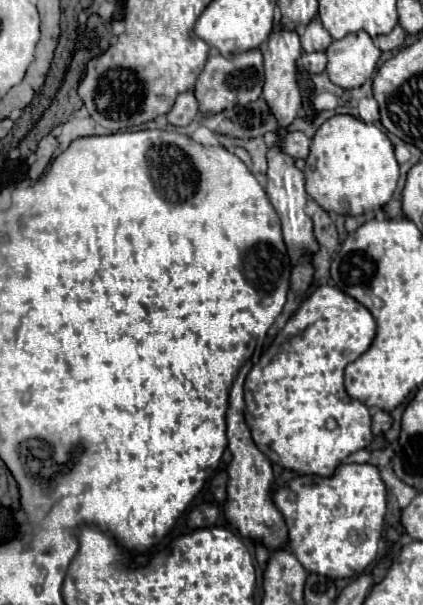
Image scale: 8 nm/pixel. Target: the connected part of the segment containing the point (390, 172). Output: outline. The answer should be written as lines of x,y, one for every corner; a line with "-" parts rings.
337,114
317,130
303,172
307,194
325,212
343,216
381,210
391,200
399,180
399,164
387,134
349,114

